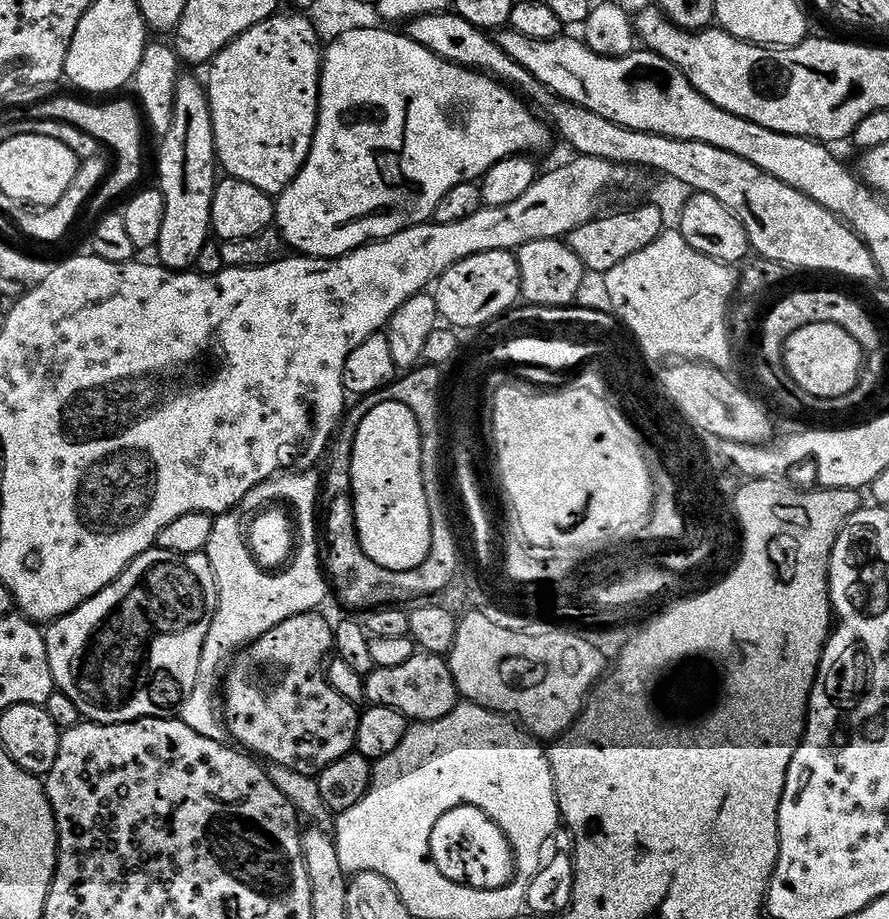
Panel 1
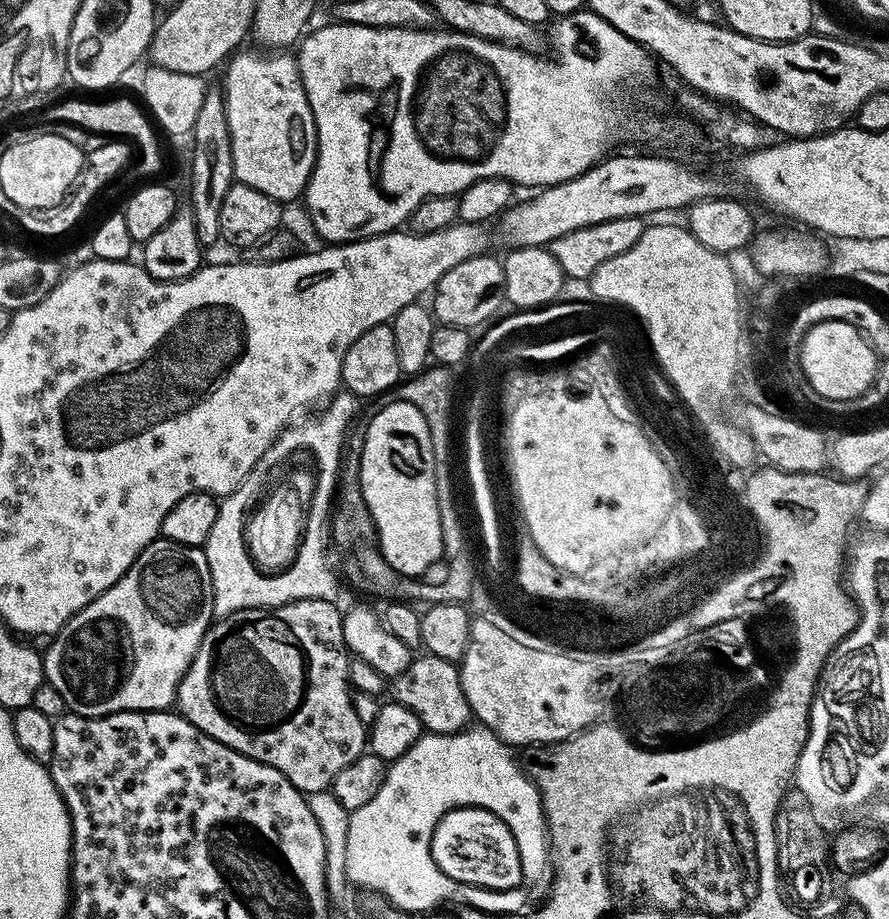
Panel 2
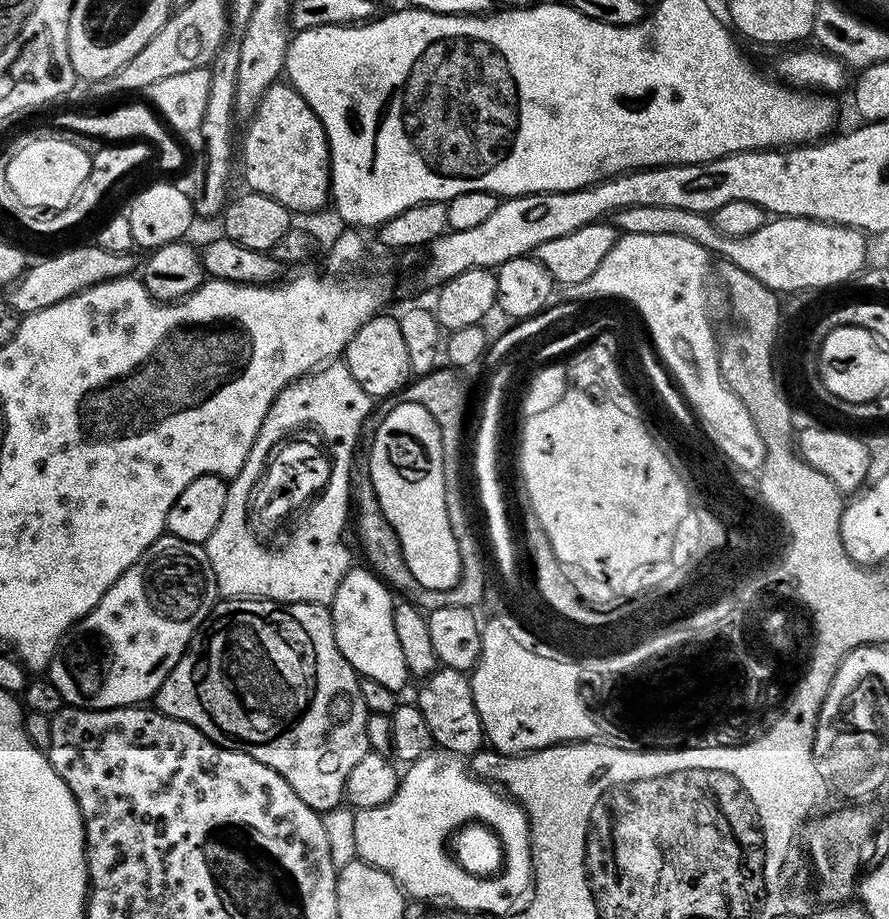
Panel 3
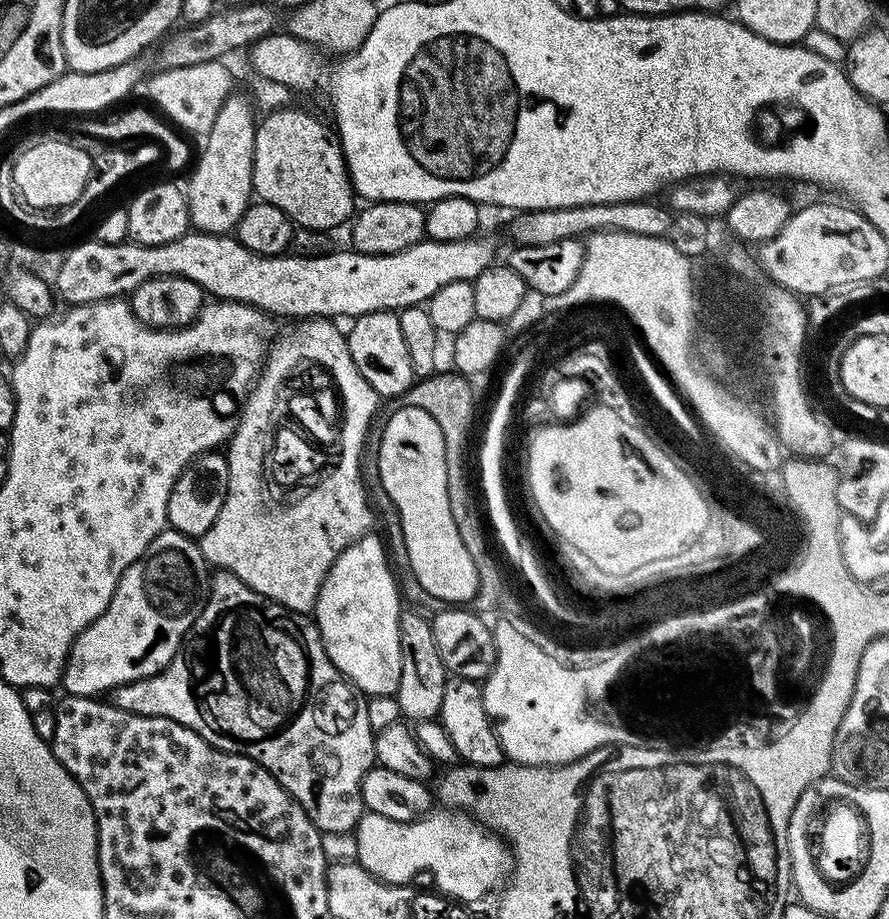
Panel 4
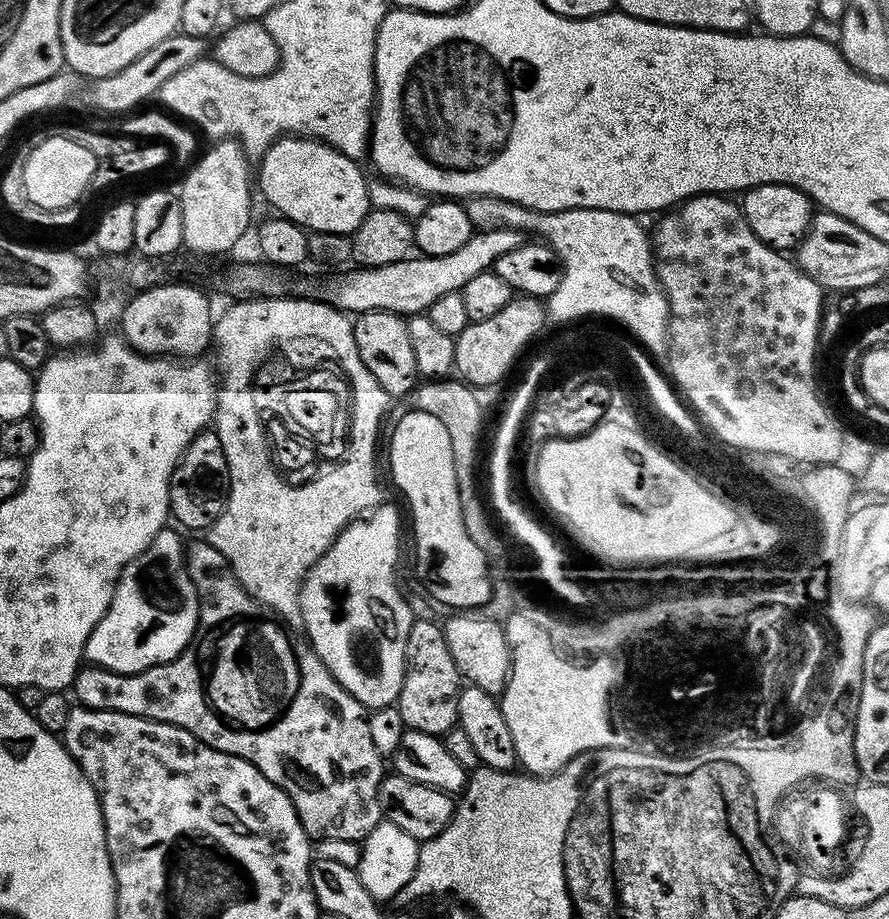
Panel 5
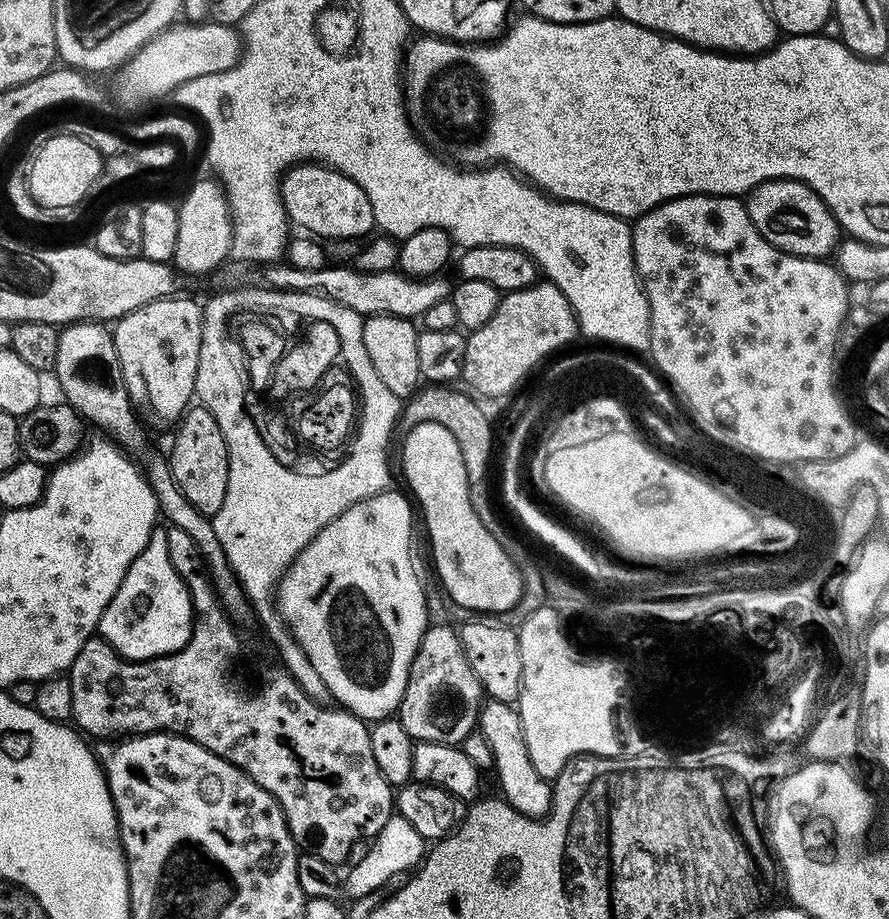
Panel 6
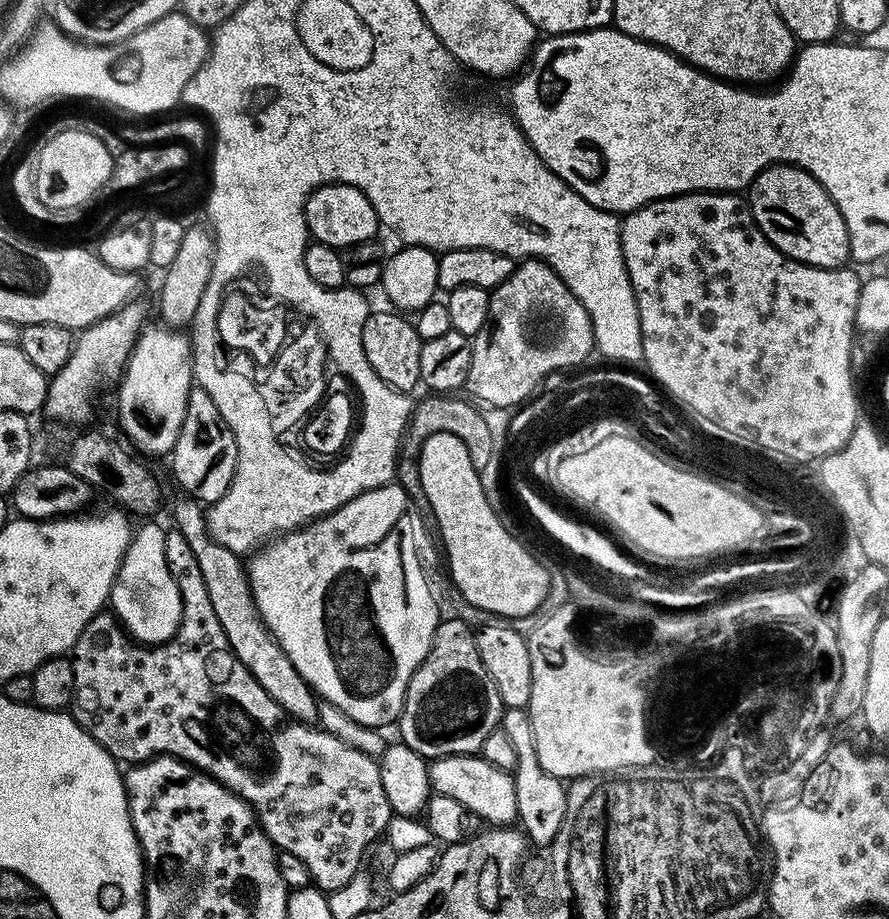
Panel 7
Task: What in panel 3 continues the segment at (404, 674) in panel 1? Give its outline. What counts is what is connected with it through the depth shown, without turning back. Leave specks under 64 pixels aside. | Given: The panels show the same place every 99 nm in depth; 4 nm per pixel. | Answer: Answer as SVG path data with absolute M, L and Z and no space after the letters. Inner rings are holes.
M440 666L423 684L418 707L422 710L422 718L426 718L430 726L435 747L461 758L470 758L475 752L481 751L485 747L486 737L480 715L474 706L471 679L458 670Z

